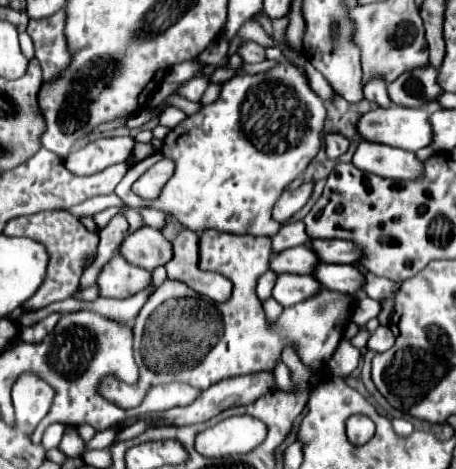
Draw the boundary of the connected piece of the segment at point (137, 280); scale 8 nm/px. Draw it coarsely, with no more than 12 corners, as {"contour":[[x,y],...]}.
{"contour":[[114,256],[98,276],[102,296],[130,298],[152,274]]}

